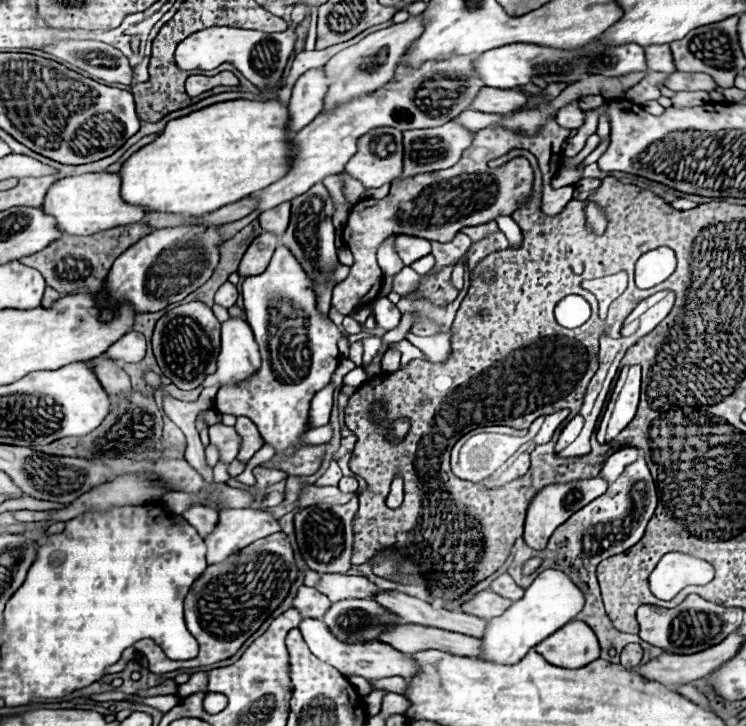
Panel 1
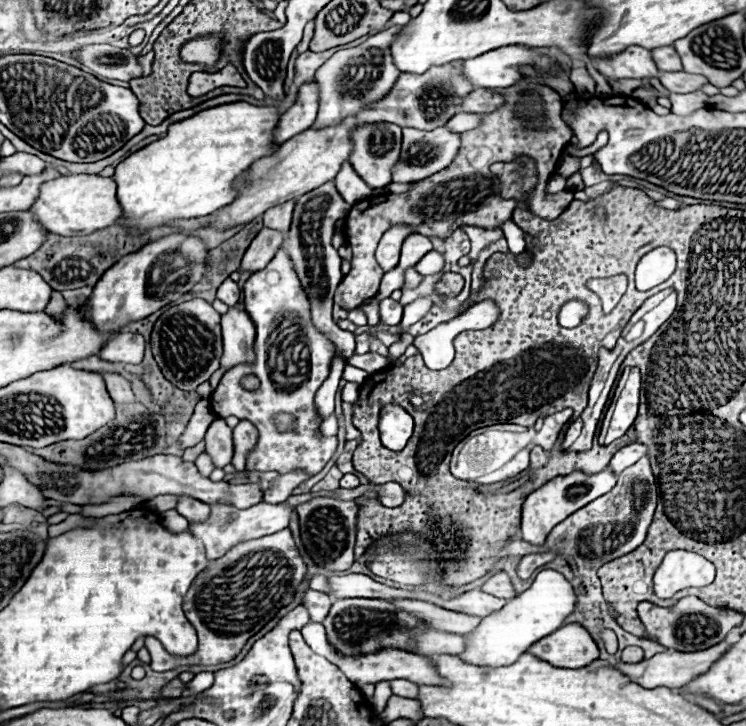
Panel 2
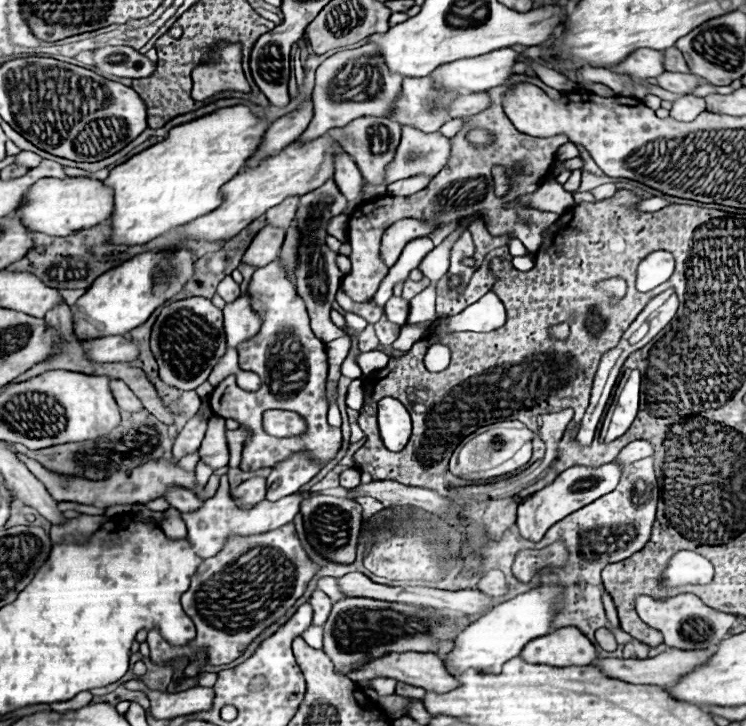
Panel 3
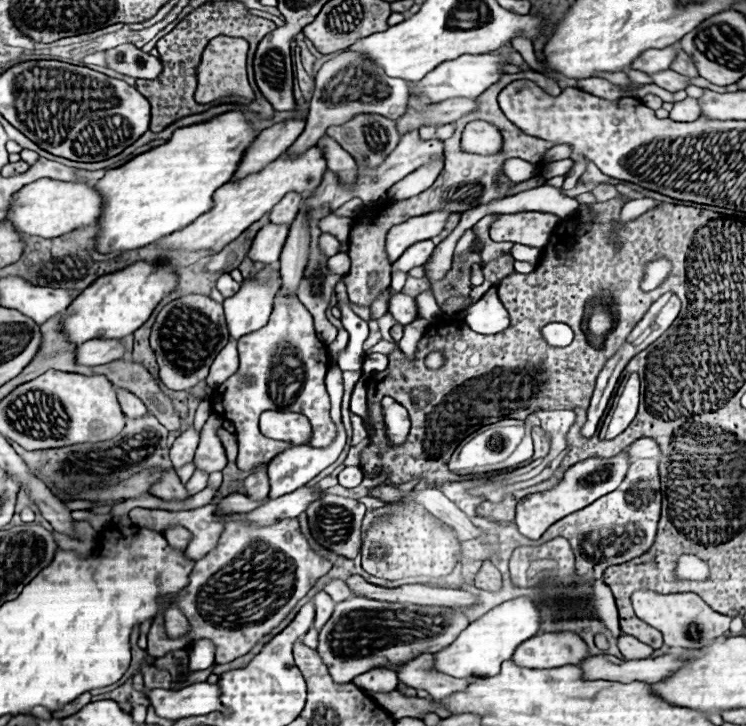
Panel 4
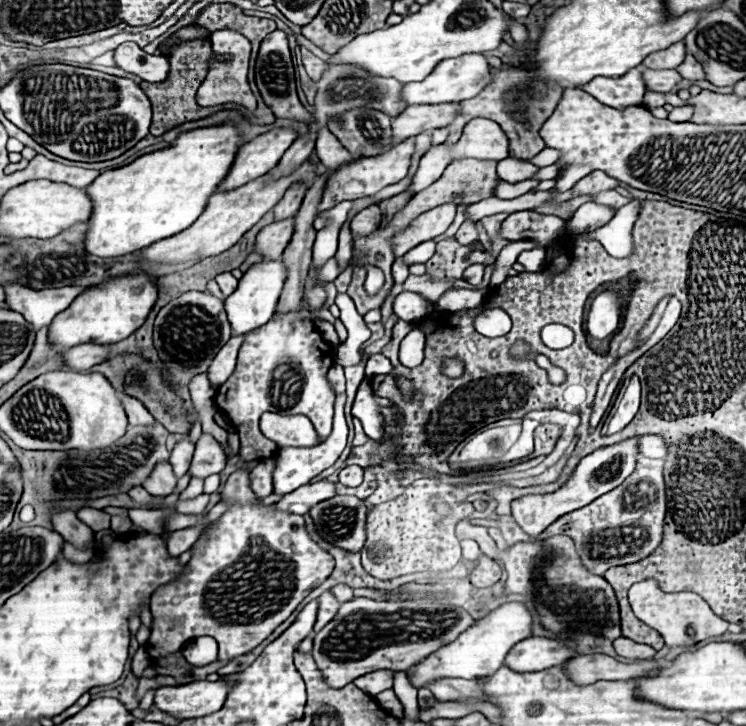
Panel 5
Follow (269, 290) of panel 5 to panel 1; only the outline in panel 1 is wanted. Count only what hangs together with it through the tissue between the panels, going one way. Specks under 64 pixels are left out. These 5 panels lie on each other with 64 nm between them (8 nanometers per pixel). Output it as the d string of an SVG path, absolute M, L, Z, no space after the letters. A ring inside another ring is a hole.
M230 316L222 322L222 348L218 354L218 370L208 376L202 388L238 384L260 368L258 344L252 328L244 318Z

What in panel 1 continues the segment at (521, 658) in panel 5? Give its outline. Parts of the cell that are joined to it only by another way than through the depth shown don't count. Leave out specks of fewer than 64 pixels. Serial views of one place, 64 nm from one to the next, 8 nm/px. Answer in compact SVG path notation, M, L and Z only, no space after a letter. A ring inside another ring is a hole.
M580 620L568 622L556 634L548 636L534 648L546 662L560 668L582 668L600 658L600 646L596 634Z

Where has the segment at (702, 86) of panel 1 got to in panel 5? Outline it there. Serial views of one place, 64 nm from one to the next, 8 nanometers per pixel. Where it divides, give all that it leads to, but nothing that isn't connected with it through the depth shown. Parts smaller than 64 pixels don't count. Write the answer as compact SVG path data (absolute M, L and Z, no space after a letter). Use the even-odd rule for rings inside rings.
M642 68L642 78L648 92L670 92L682 80L682 76L676 70L654 72L650 68Z

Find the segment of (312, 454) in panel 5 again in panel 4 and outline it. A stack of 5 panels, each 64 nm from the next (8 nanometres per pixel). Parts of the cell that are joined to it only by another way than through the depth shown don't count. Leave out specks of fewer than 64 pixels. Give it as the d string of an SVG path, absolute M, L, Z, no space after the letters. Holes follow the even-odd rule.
M338 422L336 428L338 428L338 434L330 446L326 448L292 446L268 464L270 498L278 498L278 496L294 492L296 488L308 484L316 474L320 474L332 462L336 462L336 458L346 446L344 424Z

